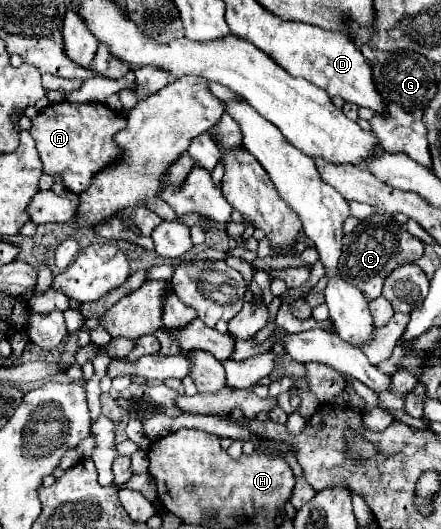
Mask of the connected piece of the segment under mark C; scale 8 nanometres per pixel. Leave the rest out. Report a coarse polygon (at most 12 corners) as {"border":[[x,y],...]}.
{"border":[[393,215],[343,237],[339,273],[367,299],[425,251]]}

